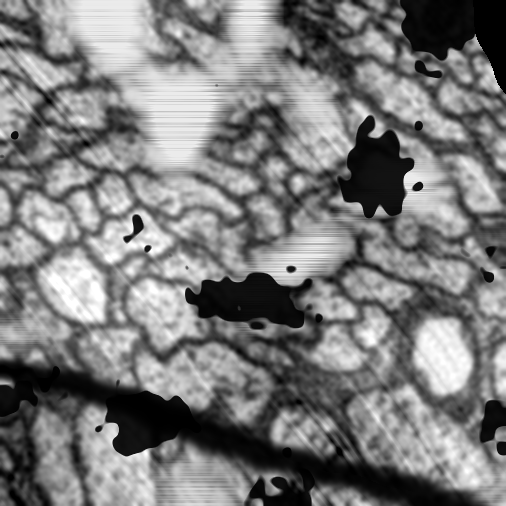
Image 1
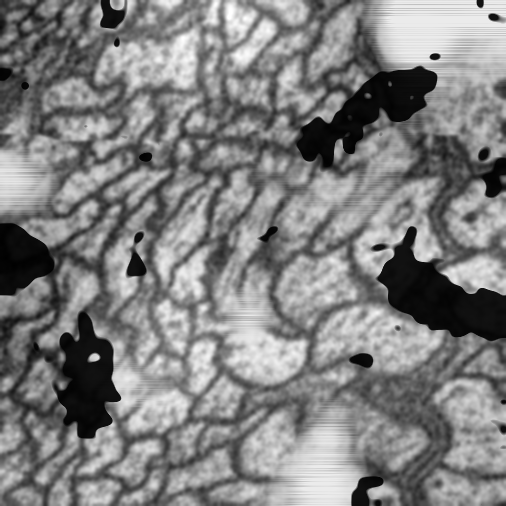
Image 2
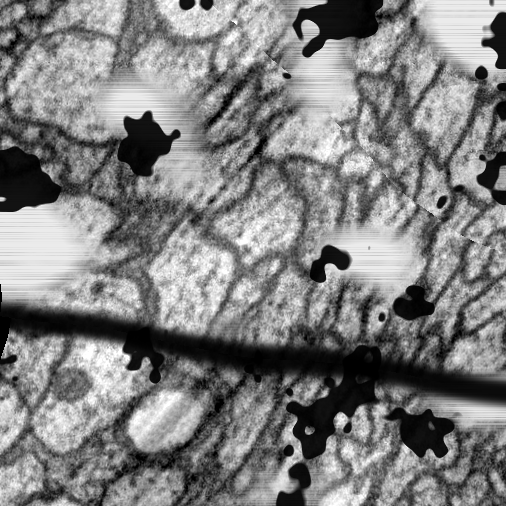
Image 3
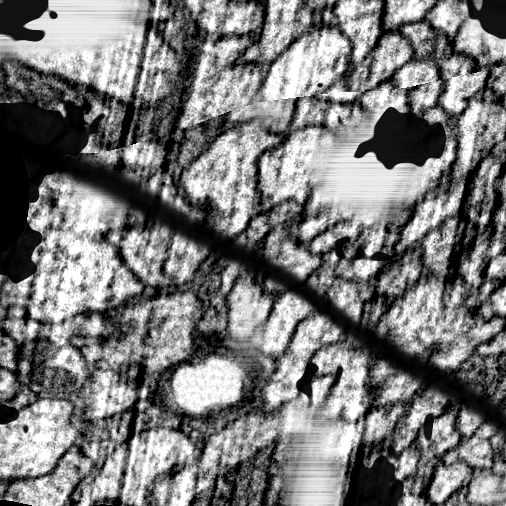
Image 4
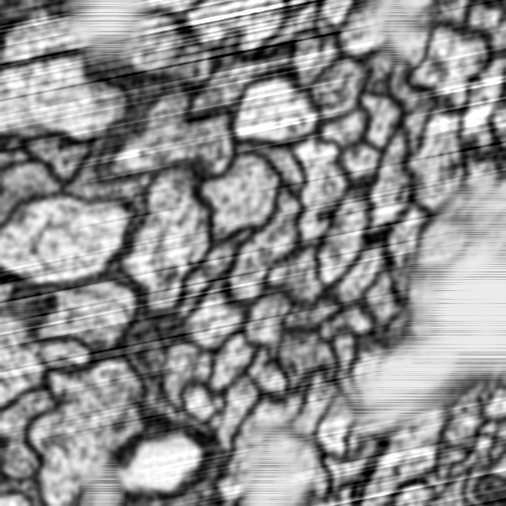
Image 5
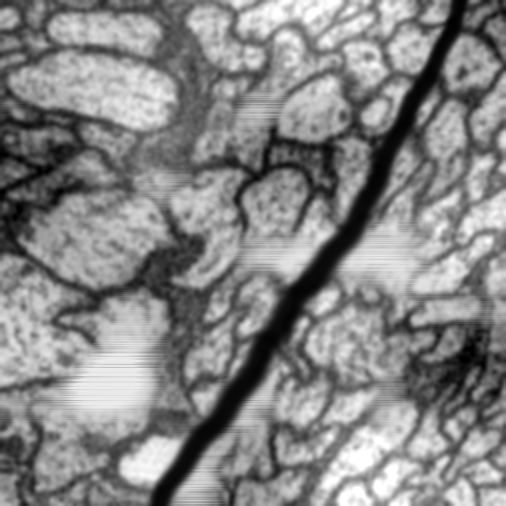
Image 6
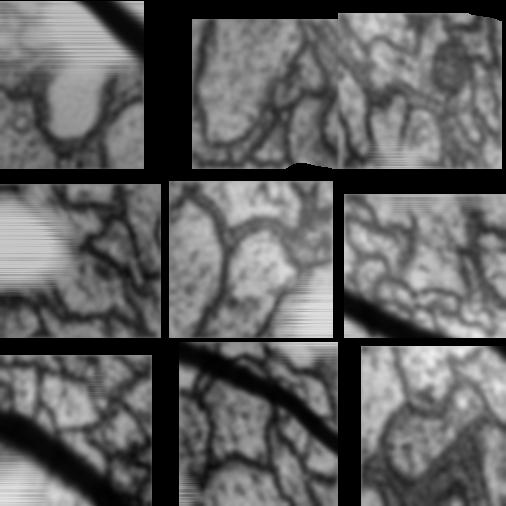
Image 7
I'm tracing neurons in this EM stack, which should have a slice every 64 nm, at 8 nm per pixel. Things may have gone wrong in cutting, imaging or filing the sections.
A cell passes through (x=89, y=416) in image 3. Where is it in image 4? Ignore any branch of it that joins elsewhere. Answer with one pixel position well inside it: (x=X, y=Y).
(x=154, y=337)

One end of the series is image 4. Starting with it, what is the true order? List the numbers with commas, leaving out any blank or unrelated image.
4, 6, 1, 5, 7, 2, 3

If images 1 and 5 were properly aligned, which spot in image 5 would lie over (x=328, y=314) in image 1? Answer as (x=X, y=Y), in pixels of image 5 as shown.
(x=224, y=352)

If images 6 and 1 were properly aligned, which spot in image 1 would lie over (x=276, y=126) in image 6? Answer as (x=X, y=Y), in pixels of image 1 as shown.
(x=86, y=317)

